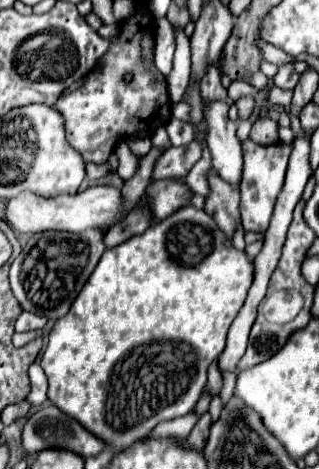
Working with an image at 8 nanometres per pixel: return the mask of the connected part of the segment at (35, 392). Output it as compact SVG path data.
M32 364L30 366L30 370L28 370L28 374L30 374L30 394L28 394L28 402L34 406L34 408L38 408L44 400L46 400L46 390L48 390L48 382L46 382L46 374L44 374L44 370L40 368L40 364Z

